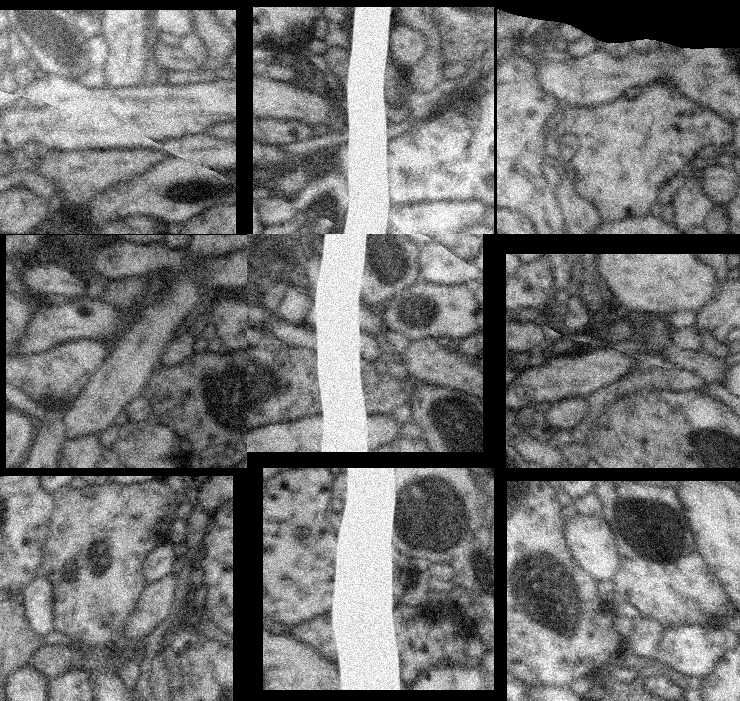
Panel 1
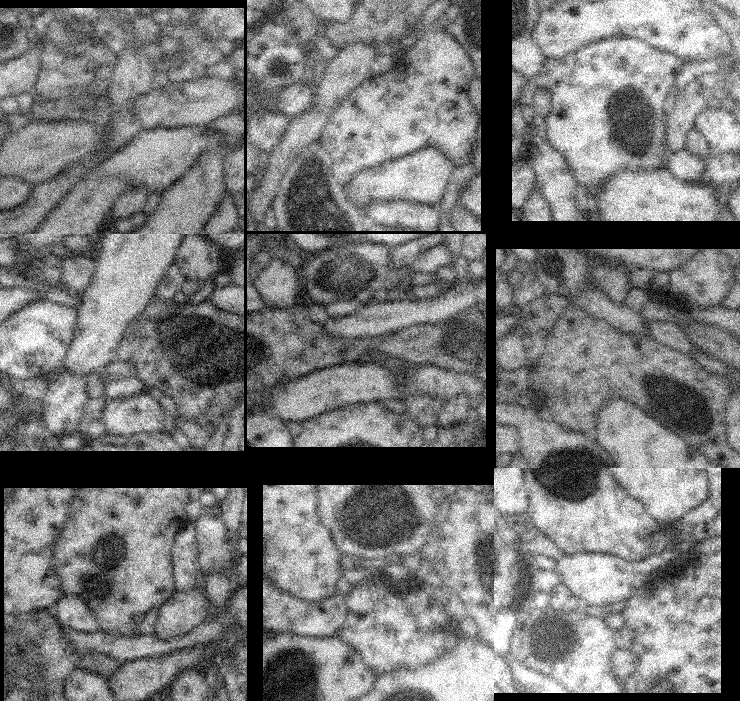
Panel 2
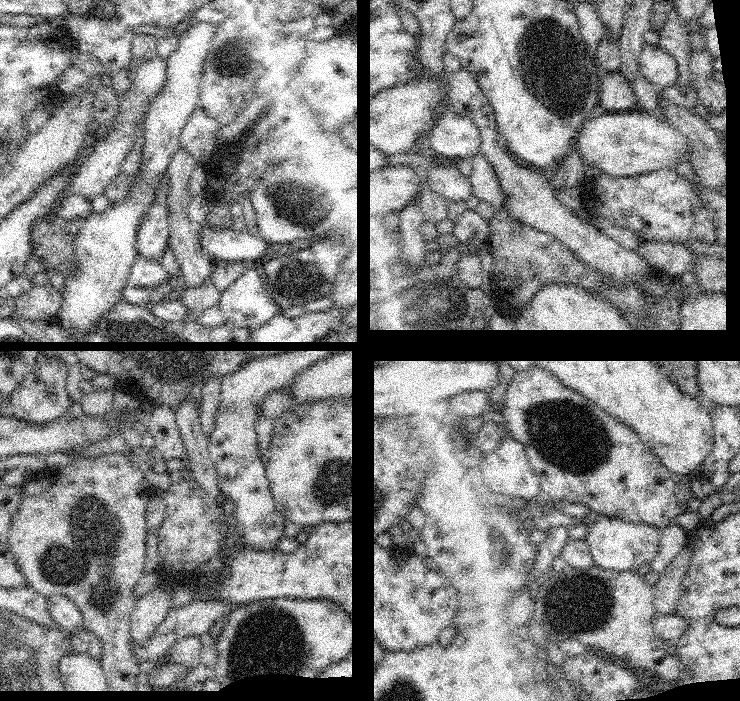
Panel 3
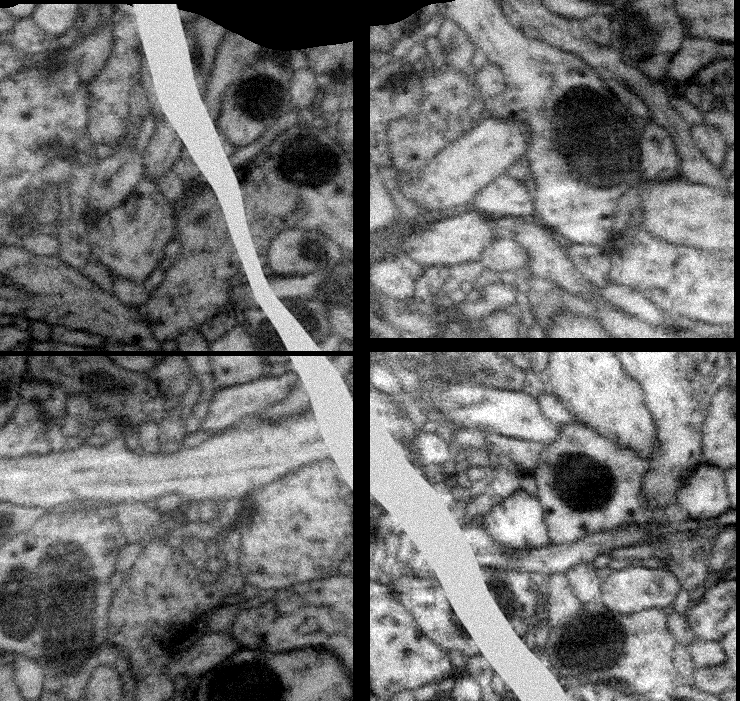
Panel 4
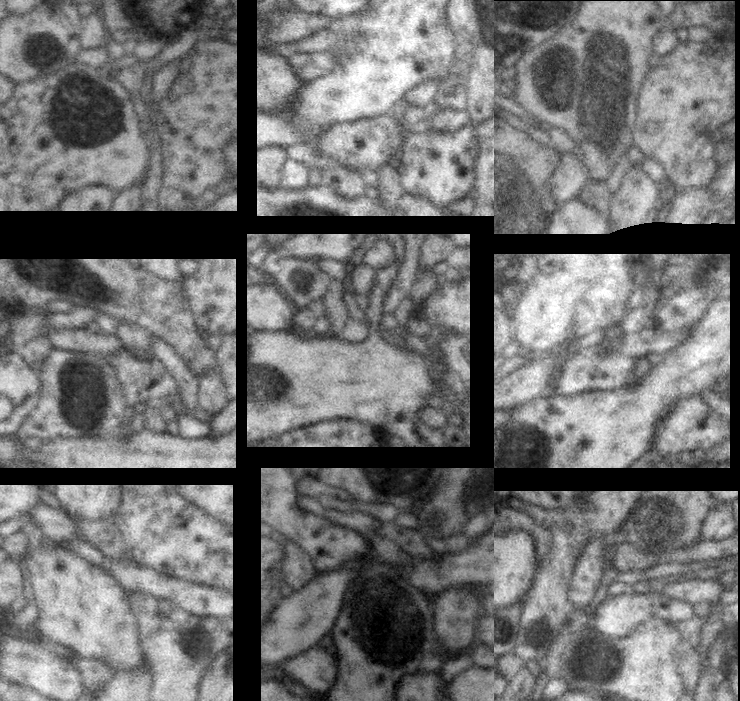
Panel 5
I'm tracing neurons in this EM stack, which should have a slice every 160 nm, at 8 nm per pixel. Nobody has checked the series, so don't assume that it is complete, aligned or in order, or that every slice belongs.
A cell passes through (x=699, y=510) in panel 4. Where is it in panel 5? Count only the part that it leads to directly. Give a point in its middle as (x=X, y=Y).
(x=720, y=524)

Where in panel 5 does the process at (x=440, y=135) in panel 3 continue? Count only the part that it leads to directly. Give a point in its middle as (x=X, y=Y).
(x=317, y=669)

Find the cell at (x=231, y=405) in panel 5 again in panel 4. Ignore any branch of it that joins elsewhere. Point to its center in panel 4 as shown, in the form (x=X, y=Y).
(x=229, y=405)

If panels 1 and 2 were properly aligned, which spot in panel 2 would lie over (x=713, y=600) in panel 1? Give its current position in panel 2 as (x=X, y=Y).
(x=613, y=525)

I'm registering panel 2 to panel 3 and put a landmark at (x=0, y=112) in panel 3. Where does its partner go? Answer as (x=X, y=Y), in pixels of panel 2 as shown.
(x=51, y=113)

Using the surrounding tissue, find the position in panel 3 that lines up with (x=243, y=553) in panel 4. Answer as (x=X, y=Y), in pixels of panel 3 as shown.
(x=265, y=498)

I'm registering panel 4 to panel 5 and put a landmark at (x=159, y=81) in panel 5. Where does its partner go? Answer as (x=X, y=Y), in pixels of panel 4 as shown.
(x=385, y=106)

